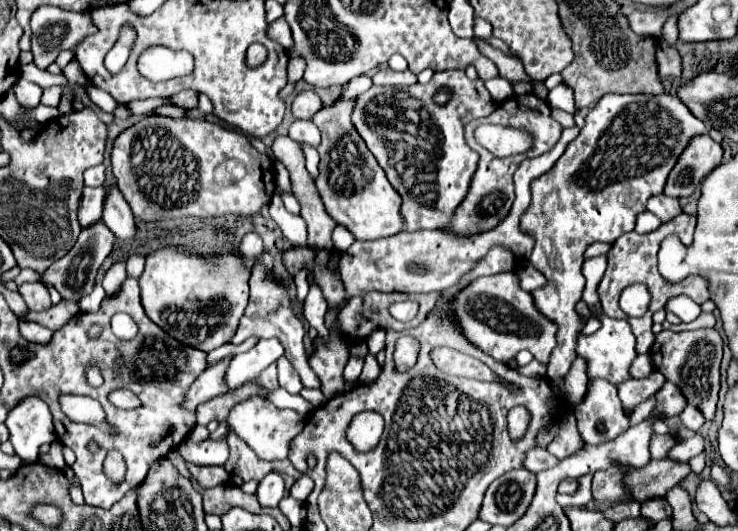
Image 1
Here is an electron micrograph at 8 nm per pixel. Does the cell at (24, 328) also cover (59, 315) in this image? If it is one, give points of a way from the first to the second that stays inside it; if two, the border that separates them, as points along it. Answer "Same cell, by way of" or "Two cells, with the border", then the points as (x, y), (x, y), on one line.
Two cells, with the border (25, 318), (26, 321), (38, 322), (39, 324), (42, 324), (43, 326), (49, 328), (49, 330), (53, 331)

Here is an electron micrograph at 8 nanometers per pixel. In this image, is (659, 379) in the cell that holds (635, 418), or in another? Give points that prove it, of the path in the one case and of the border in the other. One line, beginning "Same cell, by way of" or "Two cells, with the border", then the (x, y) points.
Two cells, with the border (628, 414), (630, 414), (637, 407), (637, 404), (640, 404), (641, 402), (647, 400), (647, 398), (654, 397)

